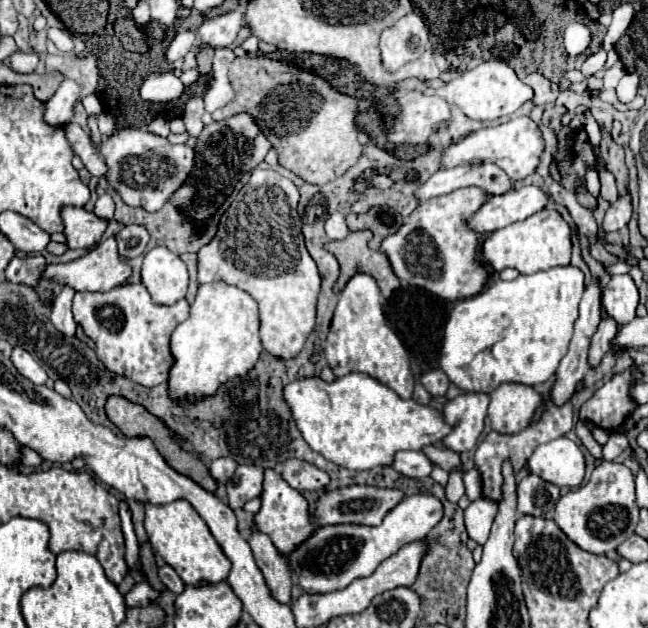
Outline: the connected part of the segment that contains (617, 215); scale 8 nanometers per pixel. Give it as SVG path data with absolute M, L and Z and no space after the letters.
M630 195L620 197L614 205L610 205L610 209L606 211L606 217L602 221L602 233L610 233L610 231L618 231L622 227L626 227L626 223L630 221L632 215L632 205L630 205Z

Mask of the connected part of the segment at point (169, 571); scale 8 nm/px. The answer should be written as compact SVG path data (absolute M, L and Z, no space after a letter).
M164 565L164 567L158 571L158 575L160 575L160 579L162 579L162 583L166 585L168 591L172 591L172 593L176 593L176 595L184 591L182 579L176 575L176 571L174 571L170 565Z

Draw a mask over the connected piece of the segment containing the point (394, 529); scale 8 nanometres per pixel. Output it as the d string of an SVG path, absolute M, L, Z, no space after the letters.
M412 495L402 499L384 521L376 527L368 525L326 525L316 527L312 535L300 543L286 559L292 565L292 577L298 577L298 587L310 595L332 593L348 587L354 579L368 577L376 567L392 557L400 547L422 539L442 519L442 503L432 495Z

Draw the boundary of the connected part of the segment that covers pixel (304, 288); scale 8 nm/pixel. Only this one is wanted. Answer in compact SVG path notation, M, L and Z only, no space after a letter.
M254 169L250 181L238 191L228 211L220 217L218 231L210 243L198 251L198 285L224 281L252 295L260 309L260 339L264 349L278 359L292 359L300 353L304 341L312 333L316 319L316 299L320 291L320 275L314 259L304 247L300 217L296 213L298 189L290 179L280 177L272 169Z

